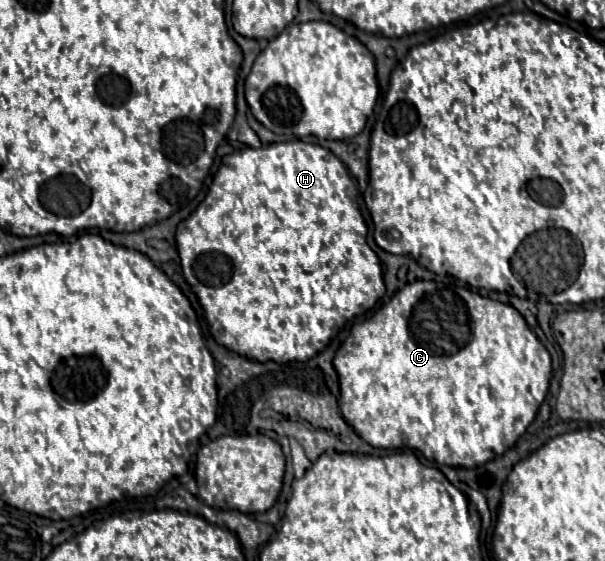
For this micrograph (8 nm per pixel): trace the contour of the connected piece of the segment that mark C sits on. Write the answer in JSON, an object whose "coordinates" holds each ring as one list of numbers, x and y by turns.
{"coordinates":[[416,280,412,284,406,284,372,318,360,324,354,324,350,336,346,338,346,342,338,348,334,356,334,368,338,372,340,384,338,398,340,412,362,440,366,440,370,446,376,446,376,448,408,446,408,448,420,450,426,458,436,460,438,464,462,466,462,468,474,468,478,464,486,464,488,460,502,456,506,450,514,446,514,442,525,433,528,424,534,420,538,406,542,404,548,392,548,382,552,376,552,362,548,350,538,342,538,338,526,326,524,318,520,316,516,308,506,306,502,302,494,302,466,288,446,288,446,286,438,286,436,282,426,282,426,280]]}

